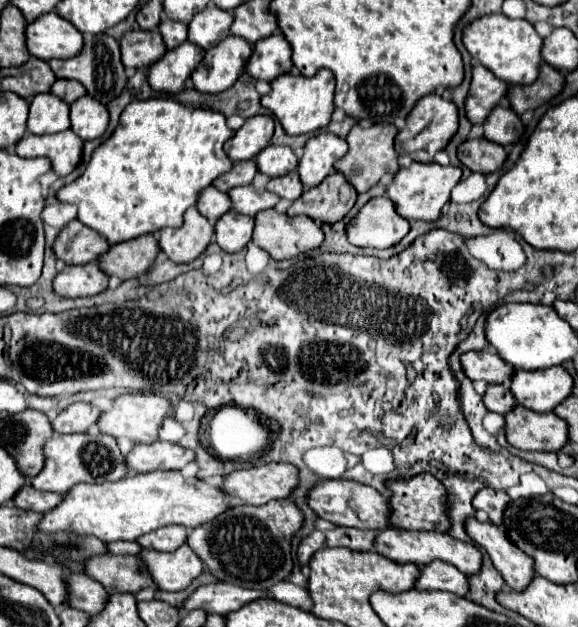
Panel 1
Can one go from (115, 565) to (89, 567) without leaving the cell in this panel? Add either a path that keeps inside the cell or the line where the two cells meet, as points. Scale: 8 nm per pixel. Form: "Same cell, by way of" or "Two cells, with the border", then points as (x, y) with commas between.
Same cell, by way of (102, 566)

